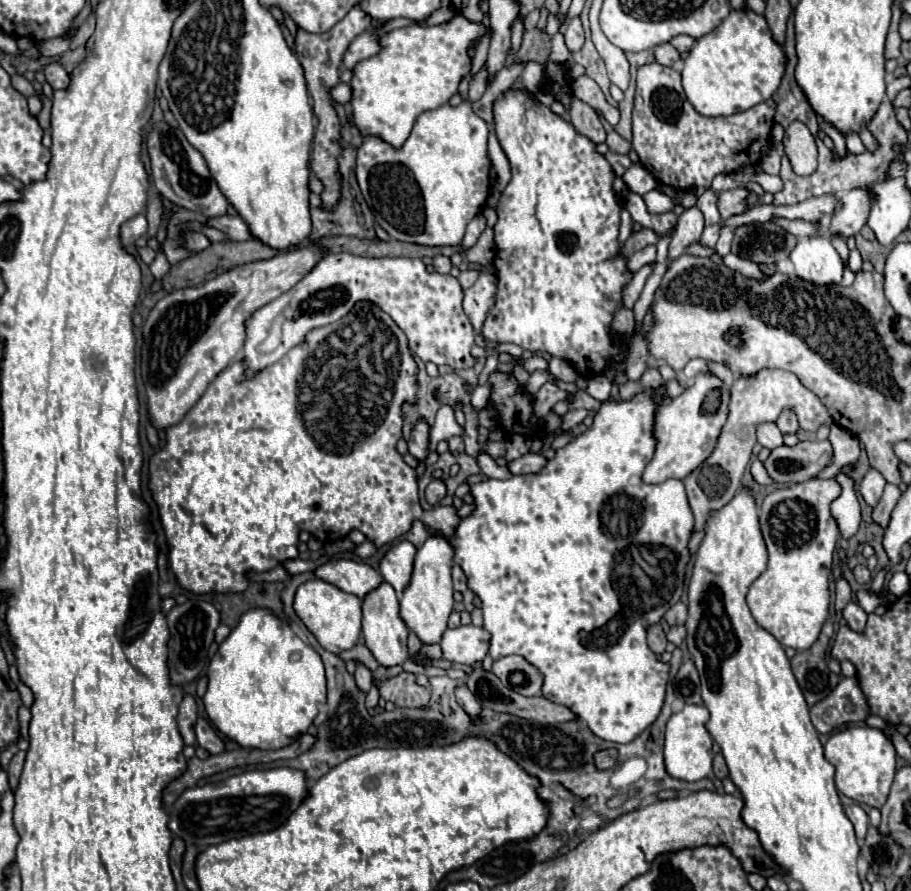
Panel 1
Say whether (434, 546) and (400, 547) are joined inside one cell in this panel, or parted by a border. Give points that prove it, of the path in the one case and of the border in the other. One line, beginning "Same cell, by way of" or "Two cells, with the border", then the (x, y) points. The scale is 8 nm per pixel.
Two cells, with the border (400, 599), (402, 598), (402, 593), (405, 591), (405, 588), (409, 585), (409, 582), (411, 581), (414, 568), (414, 559), (418, 549)

